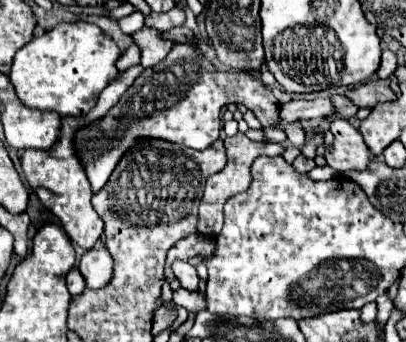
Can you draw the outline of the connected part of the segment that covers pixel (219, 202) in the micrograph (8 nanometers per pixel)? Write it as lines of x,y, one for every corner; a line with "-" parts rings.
238,132
236,136
226,136
224,138
226,144
226,152
228,152
228,164
212,174
206,180
206,188
204,188
204,196
200,202
200,214
198,214
198,232
204,236
216,236
218,230
222,230
222,206
224,202
240,192
246,192
250,188
250,166
258,156
272,156
272,154
284,154
284,146
282,144
274,144
274,142
252,142
250,138
246,138
242,132

